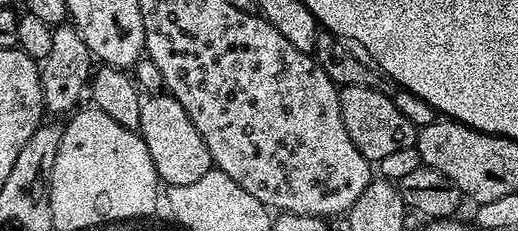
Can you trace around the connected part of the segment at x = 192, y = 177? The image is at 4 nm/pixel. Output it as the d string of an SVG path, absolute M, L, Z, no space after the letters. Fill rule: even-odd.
M151 94L143 100L137 131L143 137L149 158L153 158L153 166L164 185L171 188L189 186L189 182L198 182L211 171L213 165L205 138L201 138L197 126L193 126L193 118L185 114L185 106L170 94Z

